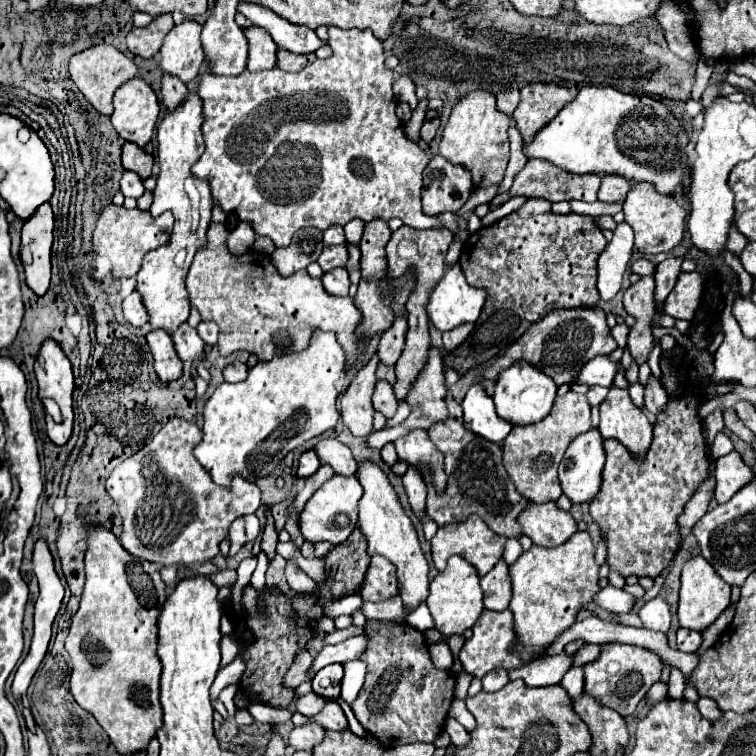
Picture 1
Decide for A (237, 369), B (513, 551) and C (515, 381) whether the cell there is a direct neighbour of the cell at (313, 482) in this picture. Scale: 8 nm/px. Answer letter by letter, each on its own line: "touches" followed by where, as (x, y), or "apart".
A: apart
B: apart
C: apart

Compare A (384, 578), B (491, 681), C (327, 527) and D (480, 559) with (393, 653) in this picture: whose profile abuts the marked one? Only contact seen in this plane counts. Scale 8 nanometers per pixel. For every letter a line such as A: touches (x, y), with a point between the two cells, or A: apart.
A: apart
B: apart
C: apart
D: apart

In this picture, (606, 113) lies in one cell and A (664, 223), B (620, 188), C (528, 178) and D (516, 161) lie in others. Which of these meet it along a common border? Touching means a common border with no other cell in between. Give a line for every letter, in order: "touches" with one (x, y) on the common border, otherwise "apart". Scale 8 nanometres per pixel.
A: touches (655, 188)
B: touches (618, 175)
C: touches (562, 168)
D: touches (523, 151)

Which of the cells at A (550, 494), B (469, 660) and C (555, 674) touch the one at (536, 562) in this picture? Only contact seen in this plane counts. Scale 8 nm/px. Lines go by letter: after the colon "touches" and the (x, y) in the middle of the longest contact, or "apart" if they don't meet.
A: apart
B: touches (512, 638)
C: touches (532, 660)

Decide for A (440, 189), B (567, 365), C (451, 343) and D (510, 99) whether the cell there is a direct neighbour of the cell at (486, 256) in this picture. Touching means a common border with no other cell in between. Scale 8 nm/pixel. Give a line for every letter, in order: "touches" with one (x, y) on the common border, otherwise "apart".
A: apart
B: touches (546, 314)
C: touches (464, 341)
D: apart

